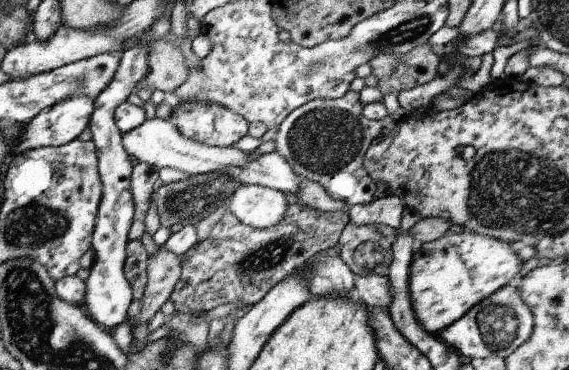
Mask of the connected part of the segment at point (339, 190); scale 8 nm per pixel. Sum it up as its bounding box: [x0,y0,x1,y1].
[274,91,396,207]

